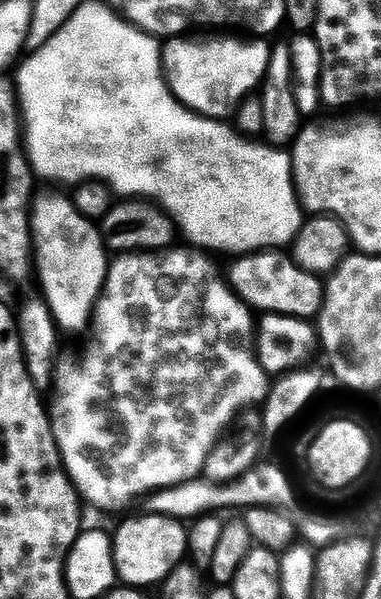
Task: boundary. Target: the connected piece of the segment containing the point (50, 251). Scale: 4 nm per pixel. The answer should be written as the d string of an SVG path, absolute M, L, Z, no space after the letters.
M45 194L40 198L41 195L31 206L35 278L37 274L41 281L40 293L62 331L81 330L84 326L86 329L97 297L105 287L110 251L105 249L98 223L83 216L75 208L72 197Z

